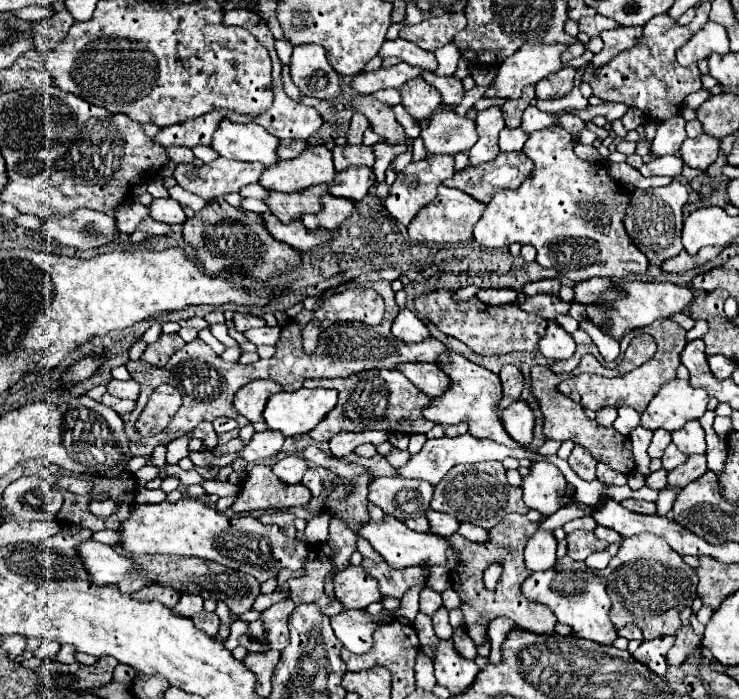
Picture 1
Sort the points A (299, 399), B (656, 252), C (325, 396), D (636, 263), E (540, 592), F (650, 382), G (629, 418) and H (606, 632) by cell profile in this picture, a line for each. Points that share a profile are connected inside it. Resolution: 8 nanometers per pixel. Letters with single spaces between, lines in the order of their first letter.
A C
B
D
E H
F
G

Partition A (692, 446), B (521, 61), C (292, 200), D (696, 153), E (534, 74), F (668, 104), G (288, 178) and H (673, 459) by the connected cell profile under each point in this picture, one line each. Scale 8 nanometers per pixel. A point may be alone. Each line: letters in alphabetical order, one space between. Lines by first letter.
A
B E
C
D
F
G
H

